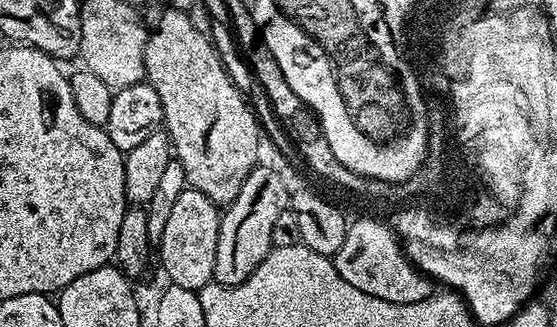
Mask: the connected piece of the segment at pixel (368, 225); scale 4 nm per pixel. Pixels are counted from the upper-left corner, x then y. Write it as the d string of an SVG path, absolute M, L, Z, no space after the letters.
M360 218L356 221L353 219L349 223L347 238L343 240L332 261L338 274L350 286L386 302L410 305L424 301L434 292L431 279L406 257L399 239L385 221L380 222L374 218Z

